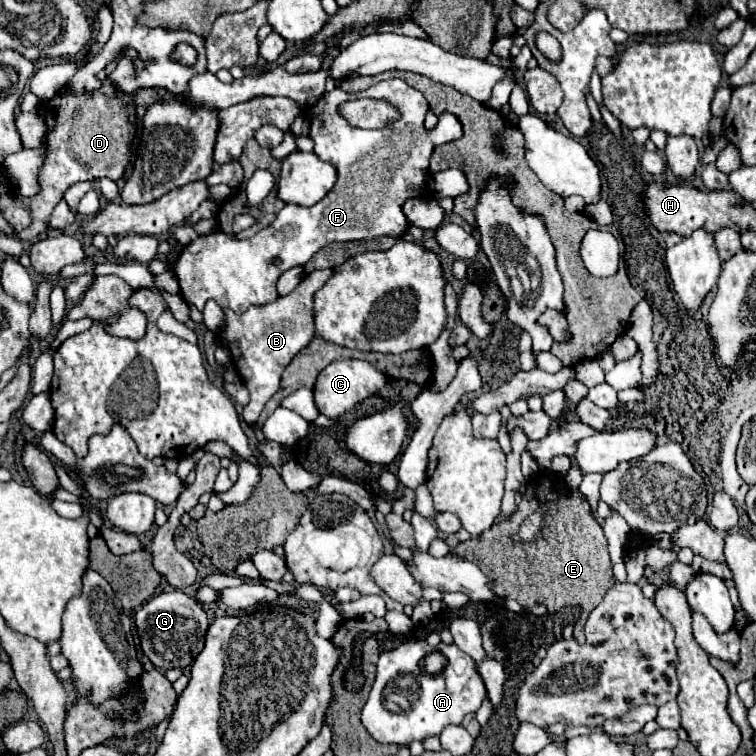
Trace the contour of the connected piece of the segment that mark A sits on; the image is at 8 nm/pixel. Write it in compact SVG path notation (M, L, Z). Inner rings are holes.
M404 641L380 655L376 681L362 709L362 725L380 743L408 747L412 741L440 735L448 725L462 725L468 713L478 711L484 697L486 687L476 671L476 663L456 645L440 643L430 647L426 641ZM432 651L440 651L448 659L440 675L426 675L420 669L420 661Z

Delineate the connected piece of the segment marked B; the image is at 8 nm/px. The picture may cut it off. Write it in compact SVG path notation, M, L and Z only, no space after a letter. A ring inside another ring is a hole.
M334 269L304 275L300 285L290 295L278 297L274 303L268 305L252 307L246 313L234 313L224 309L226 321L222 331L218 333L218 341L232 353L234 367L250 391L250 403L242 411L242 421L246 421L248 425L256 423L266 401L278 391L280 377L284 369L290 365L290 361L316 339L312 299L314 293L320 291L332 275Z

